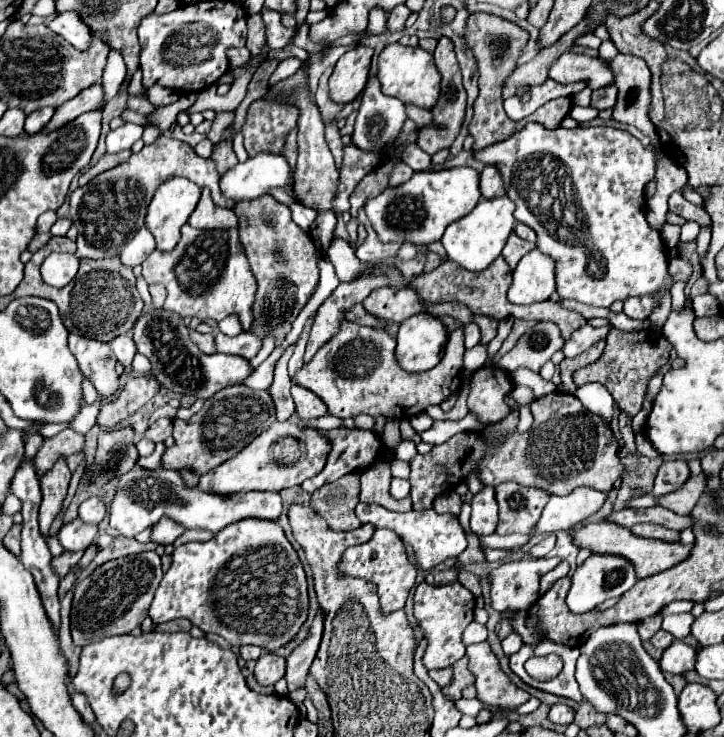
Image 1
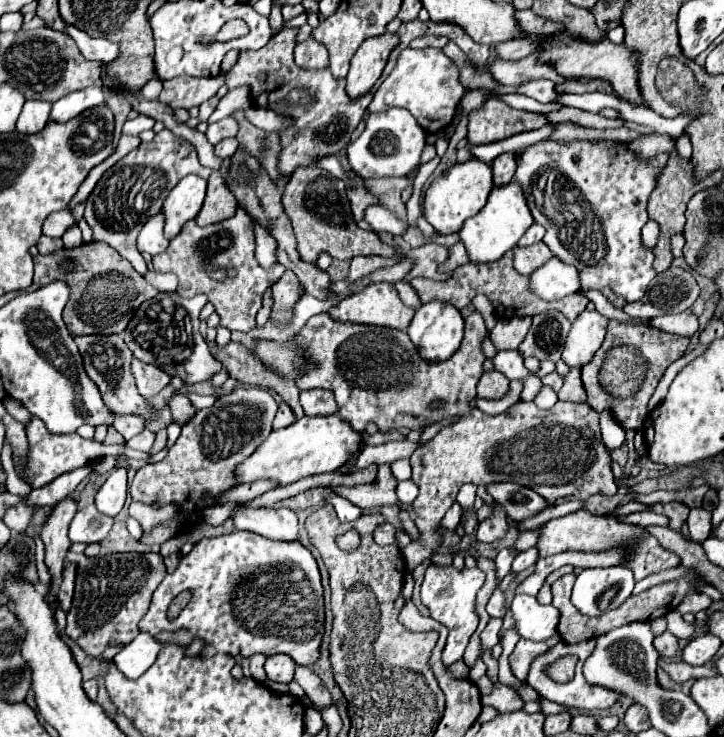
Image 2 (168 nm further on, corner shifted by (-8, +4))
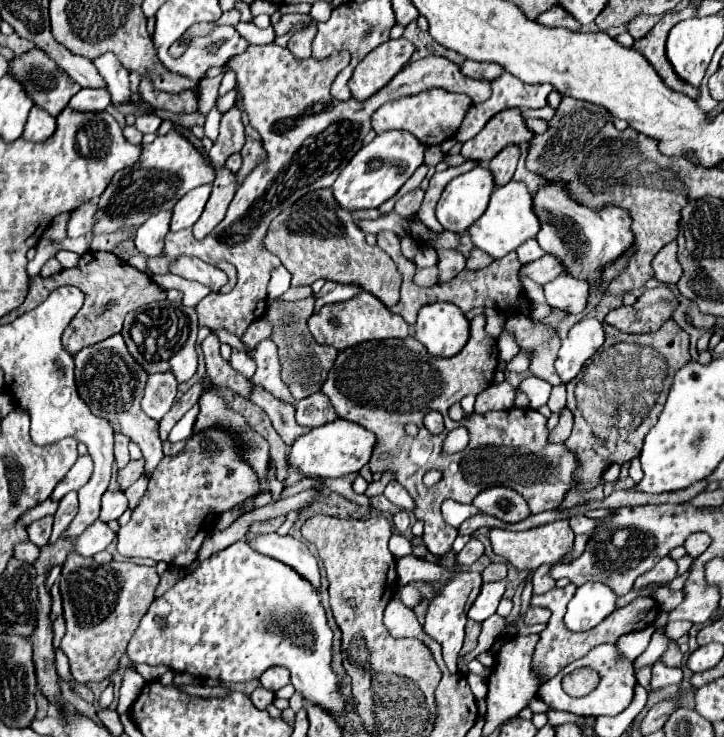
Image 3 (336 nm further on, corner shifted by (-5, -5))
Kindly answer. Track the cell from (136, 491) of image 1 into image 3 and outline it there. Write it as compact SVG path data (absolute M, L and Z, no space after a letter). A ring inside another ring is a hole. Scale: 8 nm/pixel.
M271 532L265 536L255 536L251 540L251 546L255 550L259 550L259 554L265 554L283 564L289 564L291 568L295 568L295 572L299 572L299 576L303 576L307 582L311 582L311 586L317 592L321 590L317 560L313 558L309 548L301 540L295 540L291 536L279 536L279 534Z

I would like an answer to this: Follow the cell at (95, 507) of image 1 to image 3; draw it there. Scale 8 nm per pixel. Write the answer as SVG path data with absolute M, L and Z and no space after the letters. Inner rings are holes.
M107 490L101 498L101 520L103 522L117 520L127 510L127 506L129 506L129 502L121 490L117 490L117 492Z

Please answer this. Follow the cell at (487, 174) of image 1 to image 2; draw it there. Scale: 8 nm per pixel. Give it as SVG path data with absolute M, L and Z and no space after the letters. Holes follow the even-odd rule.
M502 153L500 157L494 159L492 163L492 173L494 173L494 185L502 187L506 183L512 181L516 171L516 163L514 163L514 155L512 153Z

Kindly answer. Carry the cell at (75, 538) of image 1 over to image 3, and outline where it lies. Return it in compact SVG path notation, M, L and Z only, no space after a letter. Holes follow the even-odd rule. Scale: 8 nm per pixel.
M95 520L77 540L75 540L75 550L81 556L95 556L97 552L105 550L111 540L115 538L115 532L101 520Z

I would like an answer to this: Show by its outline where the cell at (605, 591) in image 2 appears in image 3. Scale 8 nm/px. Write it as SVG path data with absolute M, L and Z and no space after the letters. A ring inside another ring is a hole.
M587 582L577 588L567 606L565 626L569 630L591 630L615 610L617 596L601 582Z

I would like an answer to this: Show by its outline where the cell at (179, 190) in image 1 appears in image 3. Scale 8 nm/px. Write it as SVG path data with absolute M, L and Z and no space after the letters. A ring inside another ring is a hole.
M207 184L187 192L173 208L171 232L183 230L183 228L191 228L199 220L205 204L209 200L209 194L211 194L211 186L207 186Z

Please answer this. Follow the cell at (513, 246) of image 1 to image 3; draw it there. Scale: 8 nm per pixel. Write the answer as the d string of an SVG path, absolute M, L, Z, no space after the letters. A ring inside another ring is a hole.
M551 254L543 256L541 260L535 260L535 262L527 264L527 268L523 266L521 272L525 272L529 278L533 278L533 280L539 282L539 284L547 284L547 282L555 280L557 276L565 276L565 274L567 274L563 262L557 260L557 258L551 256Z

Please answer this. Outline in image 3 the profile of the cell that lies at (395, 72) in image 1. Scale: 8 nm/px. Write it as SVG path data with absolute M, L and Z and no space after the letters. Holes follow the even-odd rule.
M429 90L429 92L421 92L417 96L407 96L403 100L383 104L373 114L373 130L377 134L389 132L389 130L407 130L421 144L435 146L435 144L441 144L447 138L455 136L455 132L457 132L459 124L463 122L469 108L471 108L471 98L469 96L451 94L447 90Z

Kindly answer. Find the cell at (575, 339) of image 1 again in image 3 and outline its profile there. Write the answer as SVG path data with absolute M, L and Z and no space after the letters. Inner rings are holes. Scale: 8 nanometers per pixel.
M583 318L581 322L577 322L569 330L567 338L563 338L555 360L555 370L561 380L573 380L581 372L583 364L603 346L603 342L605 332L597 318Z

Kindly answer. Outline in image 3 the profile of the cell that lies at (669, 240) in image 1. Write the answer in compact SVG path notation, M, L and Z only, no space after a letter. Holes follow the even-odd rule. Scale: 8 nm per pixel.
M671 242L665 248L661 248L653 258L651 266L653 266L653 278L665 284L677 284L683 274L681 264L677 262L677 244Z

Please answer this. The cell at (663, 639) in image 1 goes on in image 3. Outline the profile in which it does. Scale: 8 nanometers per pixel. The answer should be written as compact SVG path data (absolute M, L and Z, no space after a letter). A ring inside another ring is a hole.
M655 662L655 664L653 664L651 686L647 688L647 692L653 694L653 692L657 692L657 690L661 690L661 688L665 688L665 686L671 686L671 684L681 682L681 678L683 678L683 674L681 674L679 668L669 668L669 666L665 666L663 662Z

